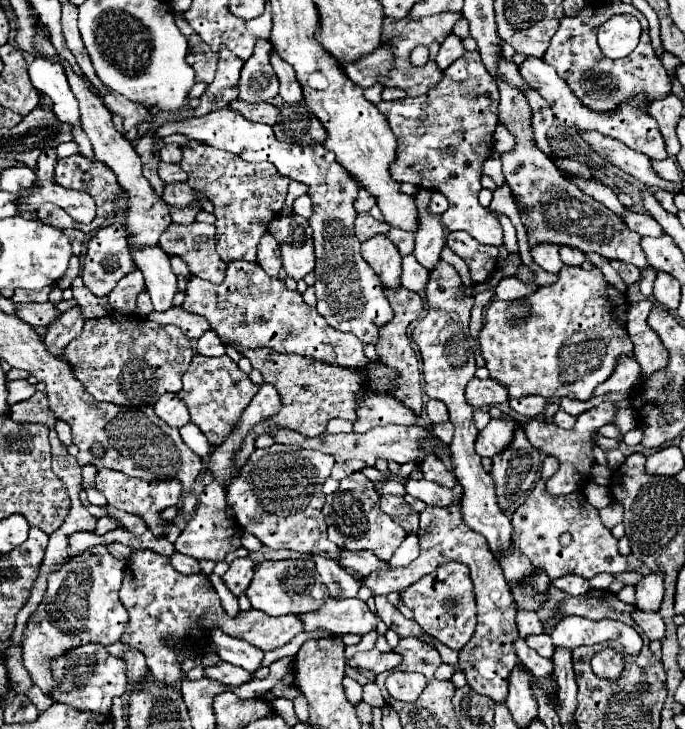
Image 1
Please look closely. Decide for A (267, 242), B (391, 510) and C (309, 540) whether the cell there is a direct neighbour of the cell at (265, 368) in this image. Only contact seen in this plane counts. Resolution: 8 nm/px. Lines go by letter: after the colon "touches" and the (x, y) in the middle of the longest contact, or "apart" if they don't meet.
A: apart
B: apart
C: touches (247, 459)

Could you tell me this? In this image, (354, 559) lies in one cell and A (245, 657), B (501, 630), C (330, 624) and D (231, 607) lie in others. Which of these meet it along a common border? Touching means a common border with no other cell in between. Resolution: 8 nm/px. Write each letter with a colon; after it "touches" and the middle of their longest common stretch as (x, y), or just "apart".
A: apart
B: touches (374, 570)
C: apart
D: apart

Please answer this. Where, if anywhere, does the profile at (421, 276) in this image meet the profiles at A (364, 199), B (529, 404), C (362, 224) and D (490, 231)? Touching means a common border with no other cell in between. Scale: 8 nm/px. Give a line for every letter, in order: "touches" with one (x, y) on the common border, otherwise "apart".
A: apart
B: apart
C: apart
D: apart

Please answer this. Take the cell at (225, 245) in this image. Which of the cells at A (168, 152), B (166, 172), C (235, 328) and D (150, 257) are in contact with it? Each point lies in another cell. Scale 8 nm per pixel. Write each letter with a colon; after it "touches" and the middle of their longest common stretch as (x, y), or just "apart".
A: touches (182, 155)
B: touches (184, 171)
C: touches (240, 260)
D: apart

